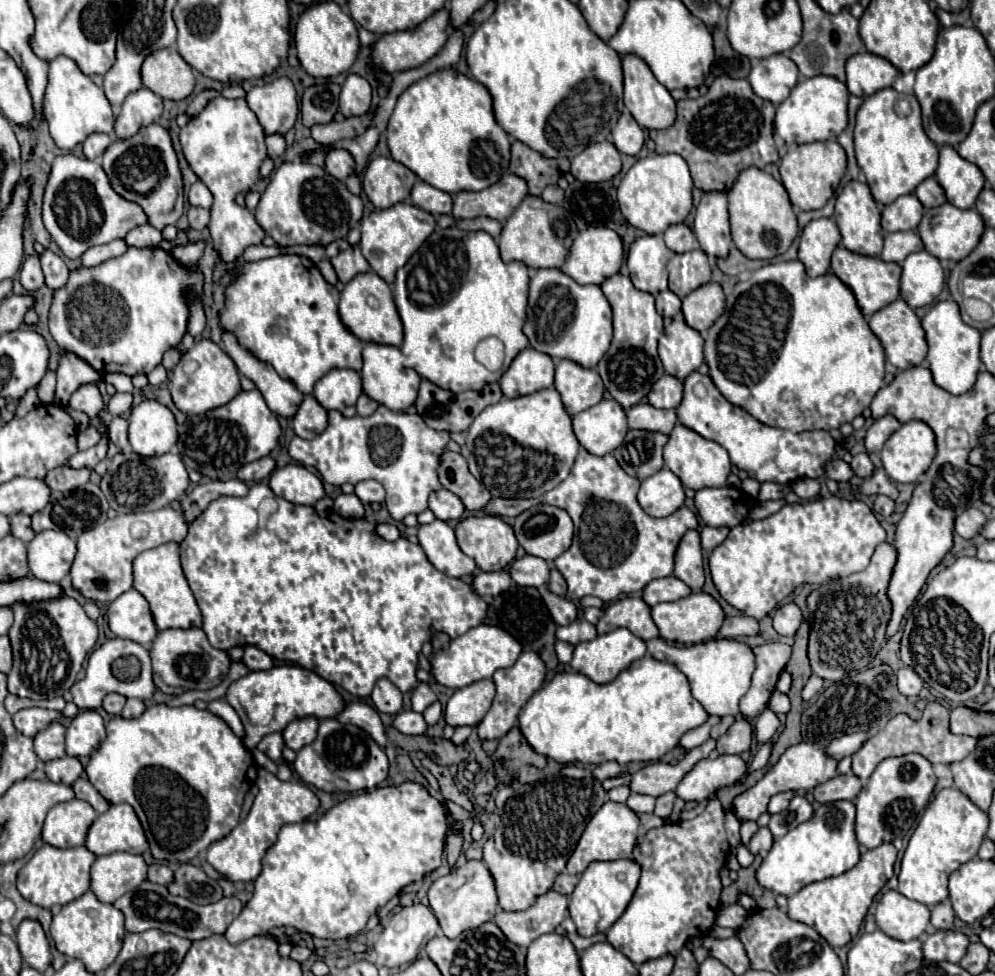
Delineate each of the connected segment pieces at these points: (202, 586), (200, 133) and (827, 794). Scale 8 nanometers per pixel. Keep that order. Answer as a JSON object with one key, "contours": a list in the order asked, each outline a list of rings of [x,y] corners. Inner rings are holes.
{"contours":[[[[257,483],[249,489],[247,497],[219,497],[209,503],[209,507],[189,525],[187,537],[179,543],[179,555],[181,555],[181,567],[183,573],[189,581],[189,587],[193,589],[197,603],[203,613],[203,631],[207,633],[207,639],[211,645],[217,649],[229,651],[233,647],[247,647],[247,645],[259,645],[265,653],[271,653],[277,661],[299,665],[303,669],[315,671],[323,679],[343,687],[355,697],[369,697],[371,689],[377,679],[387,677],[401,693],[413,691],[415,685],[419,683],[417,679],[417,669],[419,669],[419,655],[425,643],[431,641],[435,633],[447,633],[451,639],[467,633],[467,629],[481,625],[487,617],[487,603],[481,595],[475,593],[475,589],[461,581],[461,579],[451,579],[437,571],[425,557],[425,551],[421,545],[411,543],[409,539],[401,537],[399,541],[385,541],[383,537],[377,535],[377,521],[375,519],[345,519],[337,515],[335,511],[325,511],[319,513],[315,507],[305,507],[305,505],[293,505],[281,497],[275,497],[269,485]],[[265,499],[275,499],[277,509],[269,515],[261,515],[261,503]]],[[[217,97],[181,129],[179,139],[189,167],[213,193],[209,223],[213,249],[219,253],[223,263],[235,263],[247,247],[261,245],[265,237],[255,215],[247,207],[235,203],[235,195],[249,191],[249,187],[259,179],[259,167],[267,155],[265,133],[245,99]]],[[[853,773],[849,775],[837,775],[831,781],[825,781],[823,785],[813,789],[813,797],[819,803],[831,803],[831,801],[853,801],[863,789],[863,783],[859,781],[859,777],[855,777]]]]}

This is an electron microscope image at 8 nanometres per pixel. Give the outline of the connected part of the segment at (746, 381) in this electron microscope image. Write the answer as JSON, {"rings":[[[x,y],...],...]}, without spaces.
{"rings":[[[801,261],[765,265],[765,267],[757,269],[757,271],[753,271],[747,281],[739,281],[733,287],[733,293],[727,297],[727,305],[725,305],[723,315],[713,323],[713,327],[709,329],[709,335],[705,339],[705,363],[709,365],[709,377],[713,379],[715,387],[723,393],[723,397],[729,403],[745,409],[749,415],[753,415],[763,425],[789,429],[789,431],[795,431],[795,433],[815,431],[815,429],[831,431],[831,429],[837,429],[843,423],[851,423],[857,415],[863,413],[865,407],[871,405],[875,393],[883,387],[883,375],[885,375],[885,353],[883,353],[883,347],[881,347],[879,339],[873,335],[873,331],[869,329],[867,321],[863,319],[851,289],[845,287],[841,283],[841,279],[835,277],[833,273],[825,273],[825,275],[815,277],[815,279],[807,277],[805,275],[805,267],[803,267]]]}

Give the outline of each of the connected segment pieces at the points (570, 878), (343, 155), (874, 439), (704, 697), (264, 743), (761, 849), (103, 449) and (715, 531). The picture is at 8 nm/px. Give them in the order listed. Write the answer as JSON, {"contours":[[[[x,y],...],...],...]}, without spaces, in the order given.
{"contours":[[[[561,873],[561,875],[557,875],[553,889],[555,889],[555,891],[559,891],[559,893],[563,893],[563,895],[571,895],[571,893],[573,893],[573,889],[577,887],[577,883],[579,883],[579,877],[577,877],[577,875]]],[[[331,149],[325,157],[327,173],[331,173],[331,177],[335,177],[339,181],[345,181],[353,173],[353,167],[355,167],[355,161],[353,161],[351,153],[345,149]]],[[[885,415],[881,419],[875,419],[873,425],[867,431],[867,437],[865,437],[867,451],[879,453],[881,447],[883,447],[883,443],[889,439],[889,435],[895,433],[899,427],[901,427],[901,423],[893,415]]],[[[661,637],[647,641],[647,651],[659,661],[673,663],[689,681],[691,695],[703,705],[709,715],[737,715],[739,701],[751,687],[751,673],[755,673],[753,647],[735,639],[711,639],[707,643],[677,647],[669,645]]],[[[271,733],[271,735],[265,735],[263,739],[261,739],[261,743],[257,745],[257,749],[261,751],[261,753],[265,753],[269,759],[273,759],[273,761],[281,761],[281,751],[283,751],[283,737],[281,737],[281,733]]],[[[761,827],[751,838],[748,849],[755,856],[760,853],[766,853],[773,844],[773,836],[768,827]]],[[[100,433],[101,435],[101,443],[99,445],[95,445],[95,447],[91,447],[91,449],[87,449],[87,451],[77,451],[73,457],[69,457],[69,461],[67,461],[67,467],[71,467],[71,469],[95,469],[95,465],[101,461],[101,459],[105,459],[105,453],[107,453],[108,449],[108,433]]],[[[705,527],[701,531],[701,547],[705,551],[713,551],[717,545],[721,545],[727,539],[729,531],[731,531],[729,527]]]]}

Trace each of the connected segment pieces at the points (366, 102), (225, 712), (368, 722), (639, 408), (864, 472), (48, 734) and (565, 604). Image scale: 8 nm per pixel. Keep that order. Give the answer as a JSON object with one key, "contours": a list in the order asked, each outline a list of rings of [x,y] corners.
{"contours":[[[[349,75],[341,89],[341,113],[345,117],[363,115],[369,111],[373,101],[373,87],[365,77]]],[[[225,699],[211,701],[211,703],[207,705],[207,709],[209,709],[211,713],[215,713],[217,717],[221,717],[221,719],[231,727],[231,731],[233,731],[237,737],[243,737],[243,725],[241,725],[241,721],[239,721],[239,715],[235,713],[235,709],[233,709]]],[[[347,703],[347,707],[337,715],[337,721],[351,723],[351,725],[367,731],[379,747],[387,745],[387,733],[379,719],[379,713],[365,703]]],[[[639,403],[627,411],[629,429],[643,429],[643,431],[659,431],[669,435],[671,429],[677,425],[677,415],[673,409],[657,409],[649,403]]],[[[867,453],[855,455],[853,461],[851,461],[851,469],[853,469],[853,473],[855,473],[857,477],[861,477],[861,479],[867,479],[867,477],[873,475],[873,463],[871,463],[871,459],[867,457]]],[[[55,721],[51,723],[45,731],[35,735],[35,753],[39,755],[41,761],[51,761],[51,759],[61,759],[65,757],[65,727]]],[[[545,591],[543,601],[545,601],[545,605],[557,625],[569,625],[571,621],[577,619],[577,607],[569,599],[553,595],[551,591]]]]}

